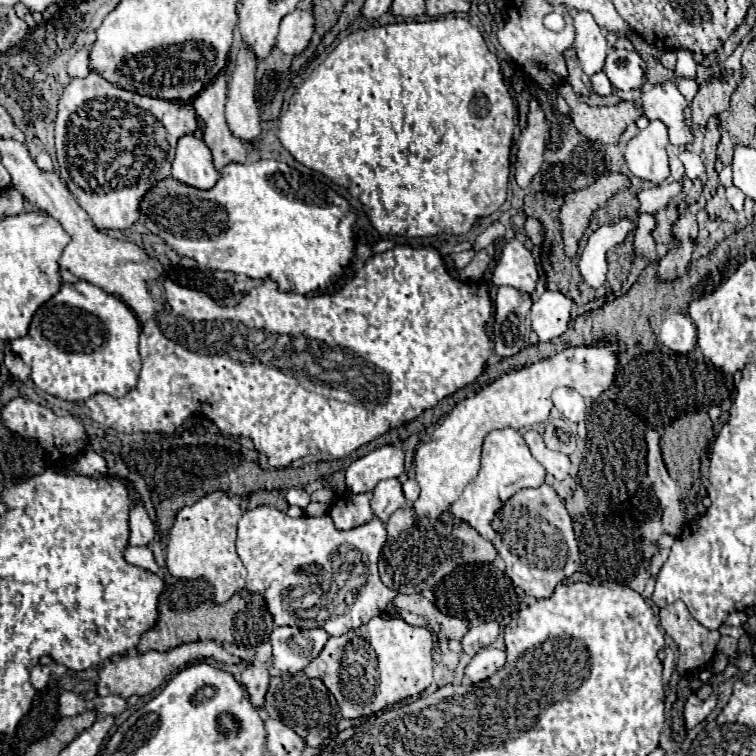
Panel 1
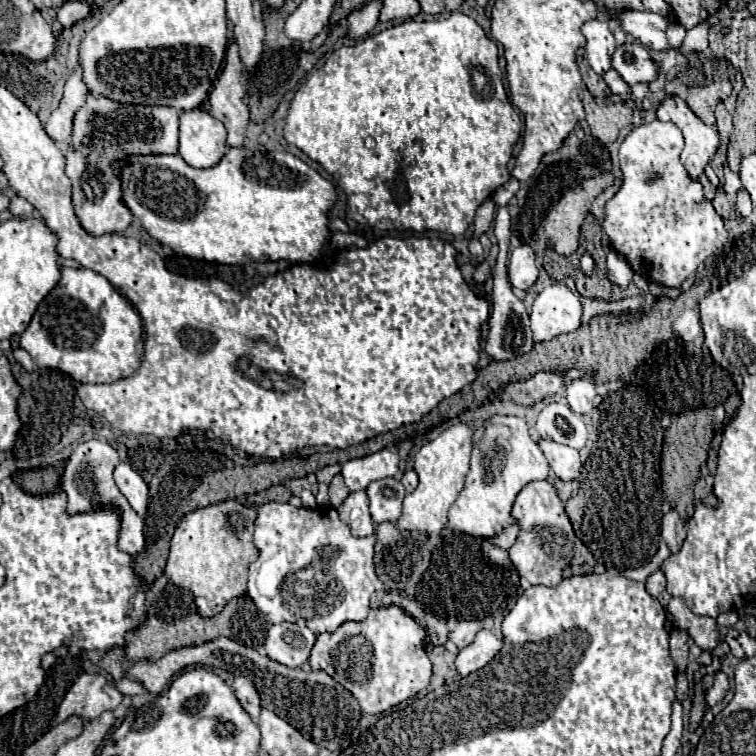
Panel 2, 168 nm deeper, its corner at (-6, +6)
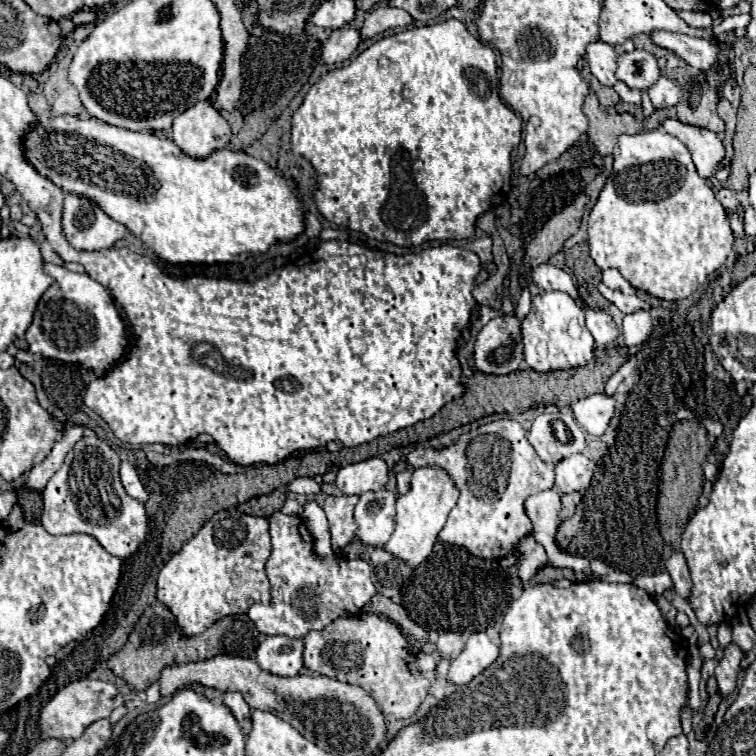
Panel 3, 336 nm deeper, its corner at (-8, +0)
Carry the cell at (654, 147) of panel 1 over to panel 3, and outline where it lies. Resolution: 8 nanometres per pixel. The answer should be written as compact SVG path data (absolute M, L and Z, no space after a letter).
M658 128L618 138L614 168L588 216L588 244L590 256L600 270L616 268L636 290L674 302L696 292L724 264L732 250L734 234L724 206L716 200L708 182L698 176L688 148Z

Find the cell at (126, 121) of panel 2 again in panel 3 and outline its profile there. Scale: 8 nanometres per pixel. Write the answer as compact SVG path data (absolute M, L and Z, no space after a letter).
M78 196L64 198L62 234L74 250L112 248L126 232L124 224L108 218L90 200L80 200Z

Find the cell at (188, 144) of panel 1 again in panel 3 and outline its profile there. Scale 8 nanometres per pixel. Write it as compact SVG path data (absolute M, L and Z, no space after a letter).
M200 100L200 102L196 102L192 108L188 108L186 112L182 112L174 120L172 138L190 156L210 156L214 150L226 148L230 144L232 132L230 132L228 122L222 118L222 114L208 100Z

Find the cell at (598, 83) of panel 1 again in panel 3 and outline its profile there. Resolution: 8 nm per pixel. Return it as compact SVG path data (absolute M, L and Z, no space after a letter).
M618 82L616 86L614 86L614 90L618 92L618 96L624 100L624 102L630 102L630 104L636 104L636 106L640 106L640 92L638 90L632 90L632 88L628 88L624 82Z

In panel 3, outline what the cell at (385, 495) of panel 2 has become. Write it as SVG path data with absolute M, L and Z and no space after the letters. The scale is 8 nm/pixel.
M386 488L378 492L364 492L354 508L354 522L358 526L354 540L368 546L384 546L392 534L392 516L396 496Z

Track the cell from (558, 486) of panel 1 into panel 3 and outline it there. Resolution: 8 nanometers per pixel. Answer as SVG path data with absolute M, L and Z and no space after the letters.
M574 492L574 494L564 494L564 496L562 496L562 512L560 512L560 518L562 518L562 520L568 520L568 518L574 514L576 504L579 504L581 500L582 496L578 494L578 492Z

